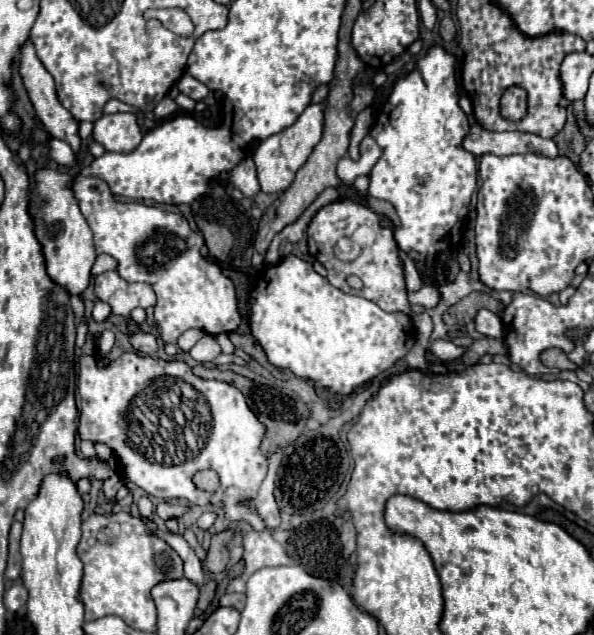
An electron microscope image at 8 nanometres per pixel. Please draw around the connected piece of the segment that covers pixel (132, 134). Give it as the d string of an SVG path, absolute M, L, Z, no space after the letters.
M105 114L93 124L93 140L107 152L131 152L139 146L143 134L137 126L135 114Z

